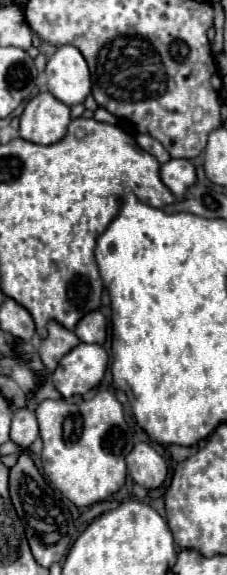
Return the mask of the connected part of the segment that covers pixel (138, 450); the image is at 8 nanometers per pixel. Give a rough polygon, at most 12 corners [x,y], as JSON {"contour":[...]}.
{"contour":[[149,442],[135,444],[129,476],[145,488],[165,482],[167,462]]}

